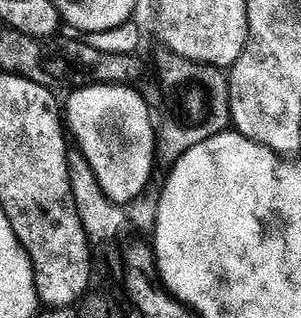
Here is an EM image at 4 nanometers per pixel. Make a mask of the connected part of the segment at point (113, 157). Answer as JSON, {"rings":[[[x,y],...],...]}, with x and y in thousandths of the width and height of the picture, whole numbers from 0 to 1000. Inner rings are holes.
{"rings":[[[296,264],[229,299],[219,393],[239,403],[249,453],[296,506],[349,616],[385,648],[425,651],[475,601],[505,531],[512,456],[492,447],[498,406],[478,393],[439,406],[439,305],[425,296],[422,264]]]}

